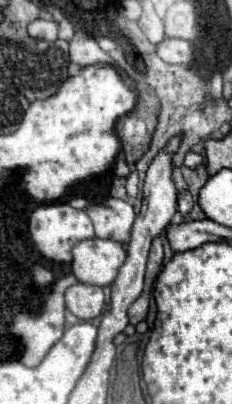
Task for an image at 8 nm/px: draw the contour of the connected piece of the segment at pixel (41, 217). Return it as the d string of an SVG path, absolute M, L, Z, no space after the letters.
M42 204L30 214L30 236L32 236L32 242L36 244L36 248L40 250L40 254L46 256L48 260L72 262L72 248L82 240L94 238L94 224L84 210L76 210L70 204Z

